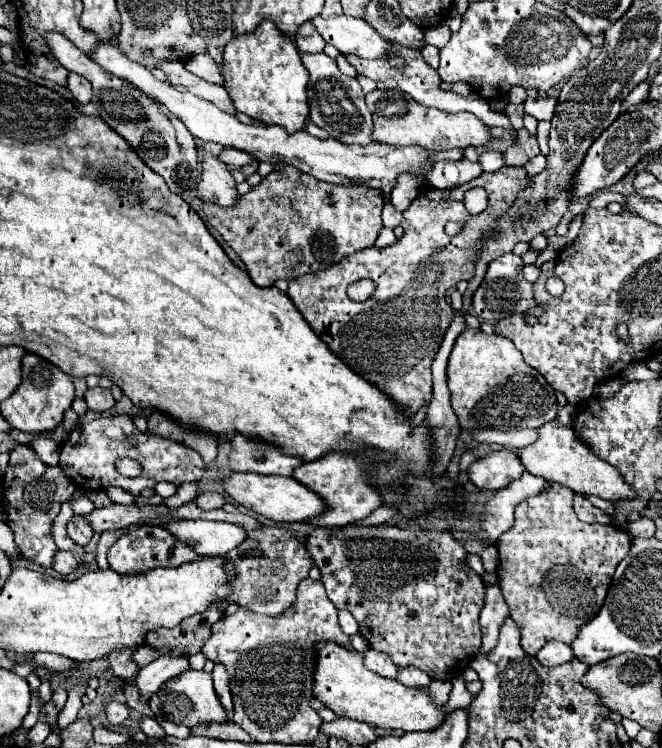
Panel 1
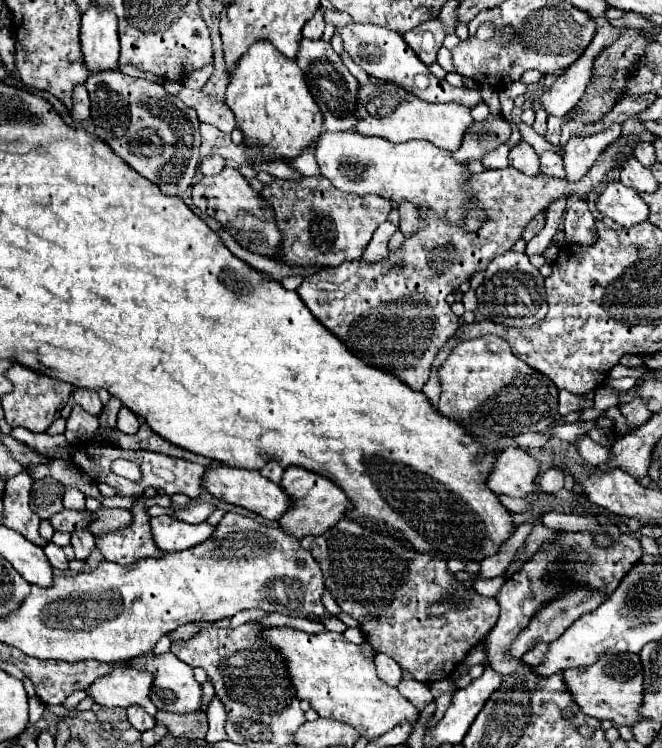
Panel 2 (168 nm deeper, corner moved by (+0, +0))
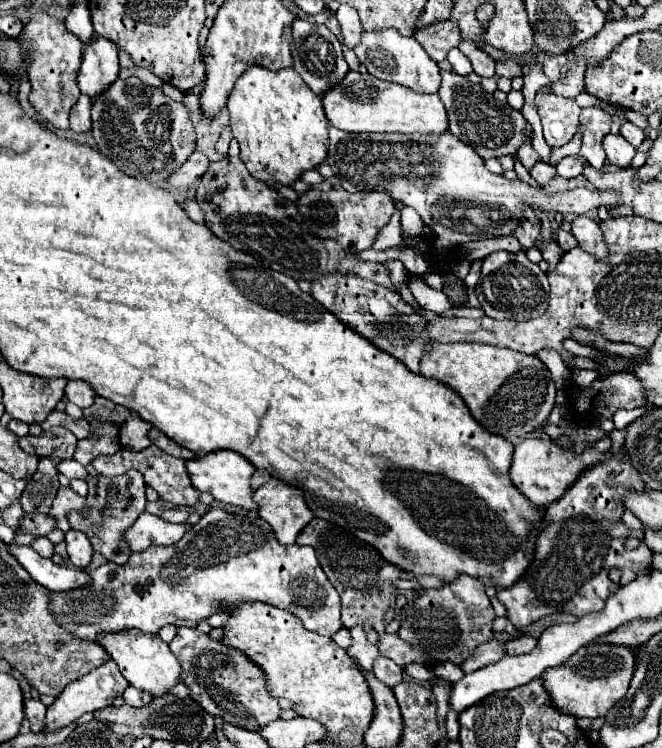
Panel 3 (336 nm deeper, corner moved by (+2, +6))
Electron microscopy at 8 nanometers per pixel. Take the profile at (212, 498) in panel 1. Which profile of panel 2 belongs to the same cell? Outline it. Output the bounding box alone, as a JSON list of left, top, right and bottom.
[175,502,215,524]

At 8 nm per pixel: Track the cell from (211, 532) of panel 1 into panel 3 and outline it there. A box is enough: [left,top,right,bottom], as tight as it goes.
[125,512,191,552]

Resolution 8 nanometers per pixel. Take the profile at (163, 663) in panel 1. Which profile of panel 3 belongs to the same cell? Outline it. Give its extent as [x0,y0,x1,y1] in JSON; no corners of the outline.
[43,660,129,732]

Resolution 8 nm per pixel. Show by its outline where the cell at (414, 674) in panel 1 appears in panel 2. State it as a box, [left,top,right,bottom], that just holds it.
[397,676,435,710]

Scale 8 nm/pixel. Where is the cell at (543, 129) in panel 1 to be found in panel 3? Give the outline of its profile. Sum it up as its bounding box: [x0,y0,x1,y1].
[537,86,581,146]

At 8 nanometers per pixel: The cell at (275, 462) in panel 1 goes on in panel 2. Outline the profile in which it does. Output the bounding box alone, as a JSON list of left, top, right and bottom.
[259,460,285,482]

